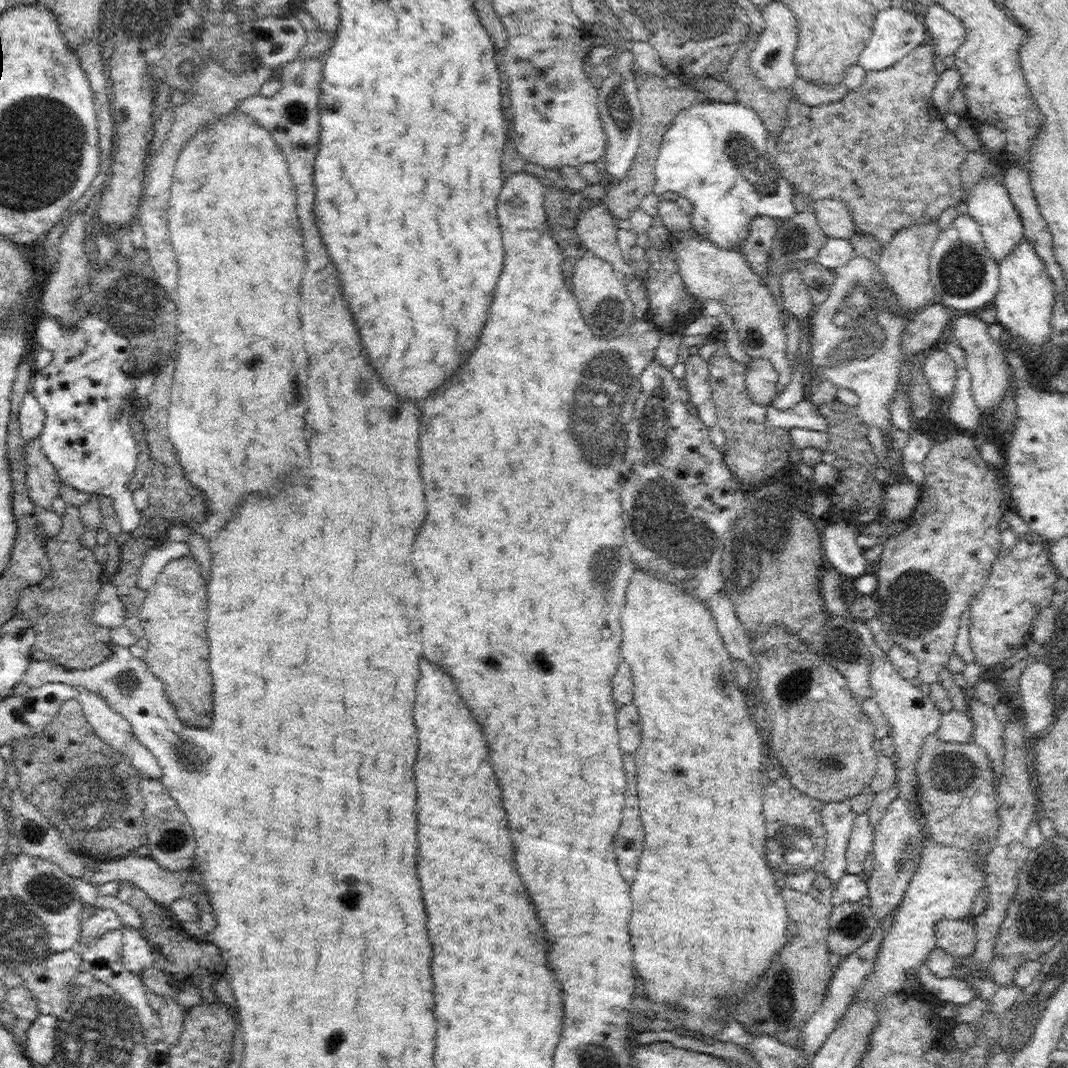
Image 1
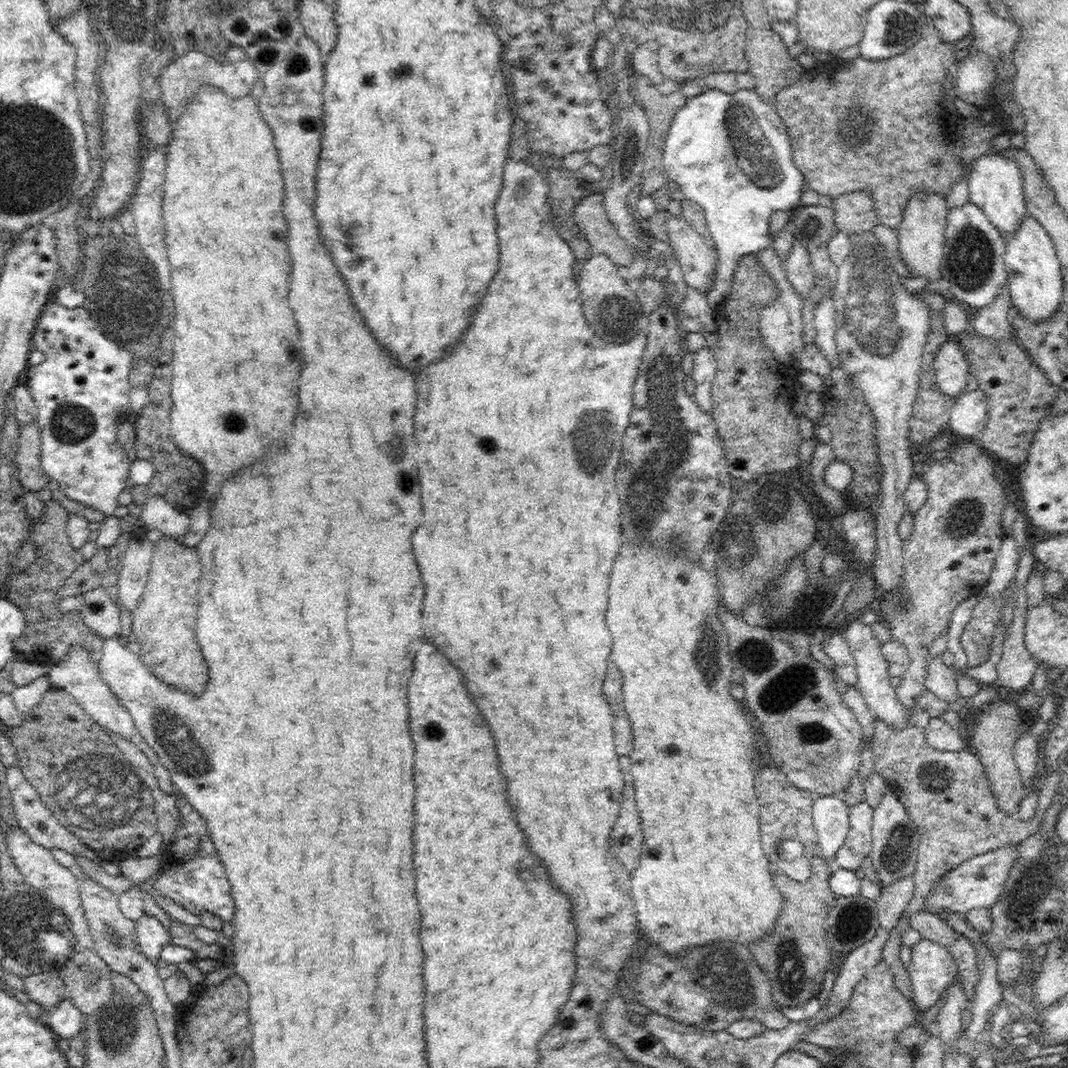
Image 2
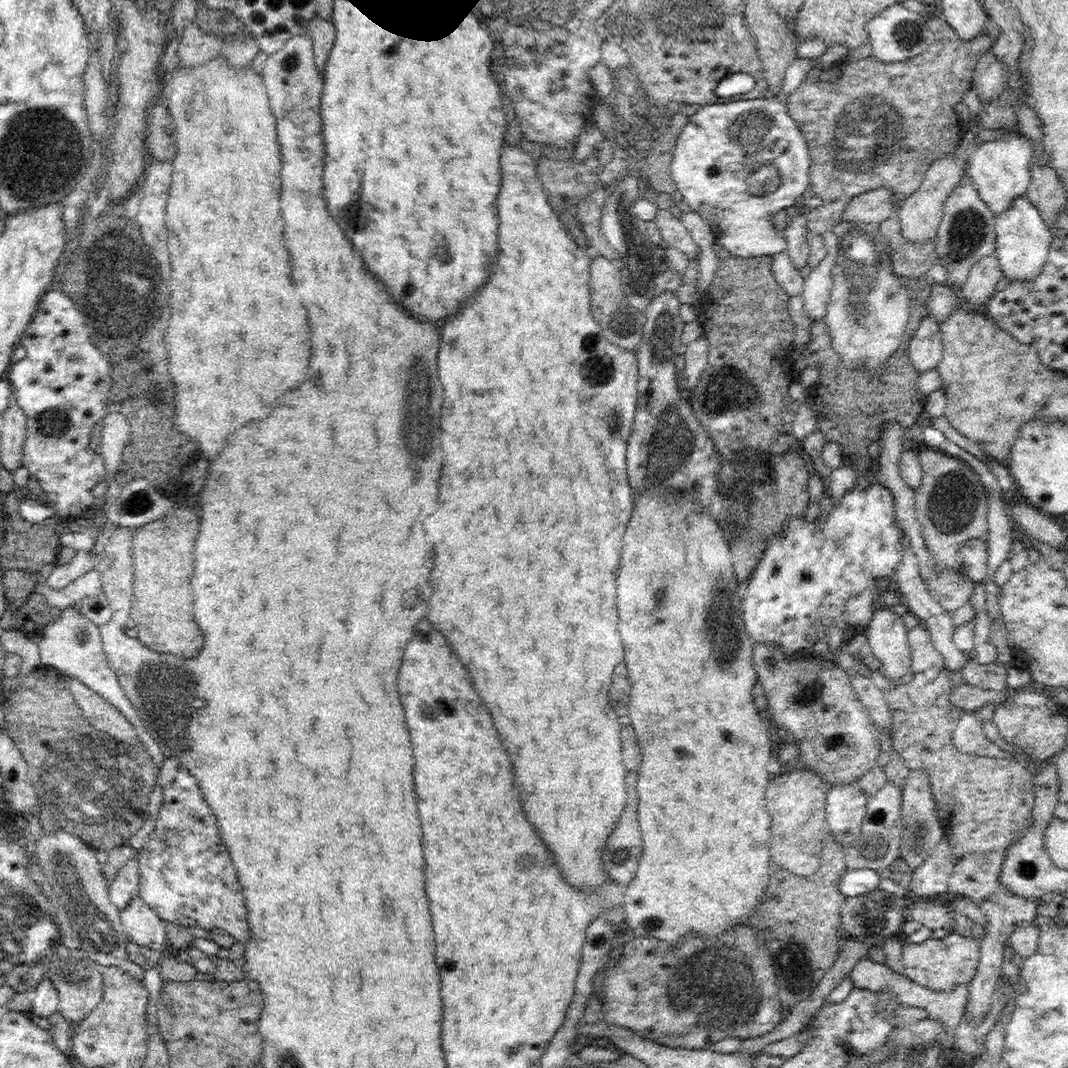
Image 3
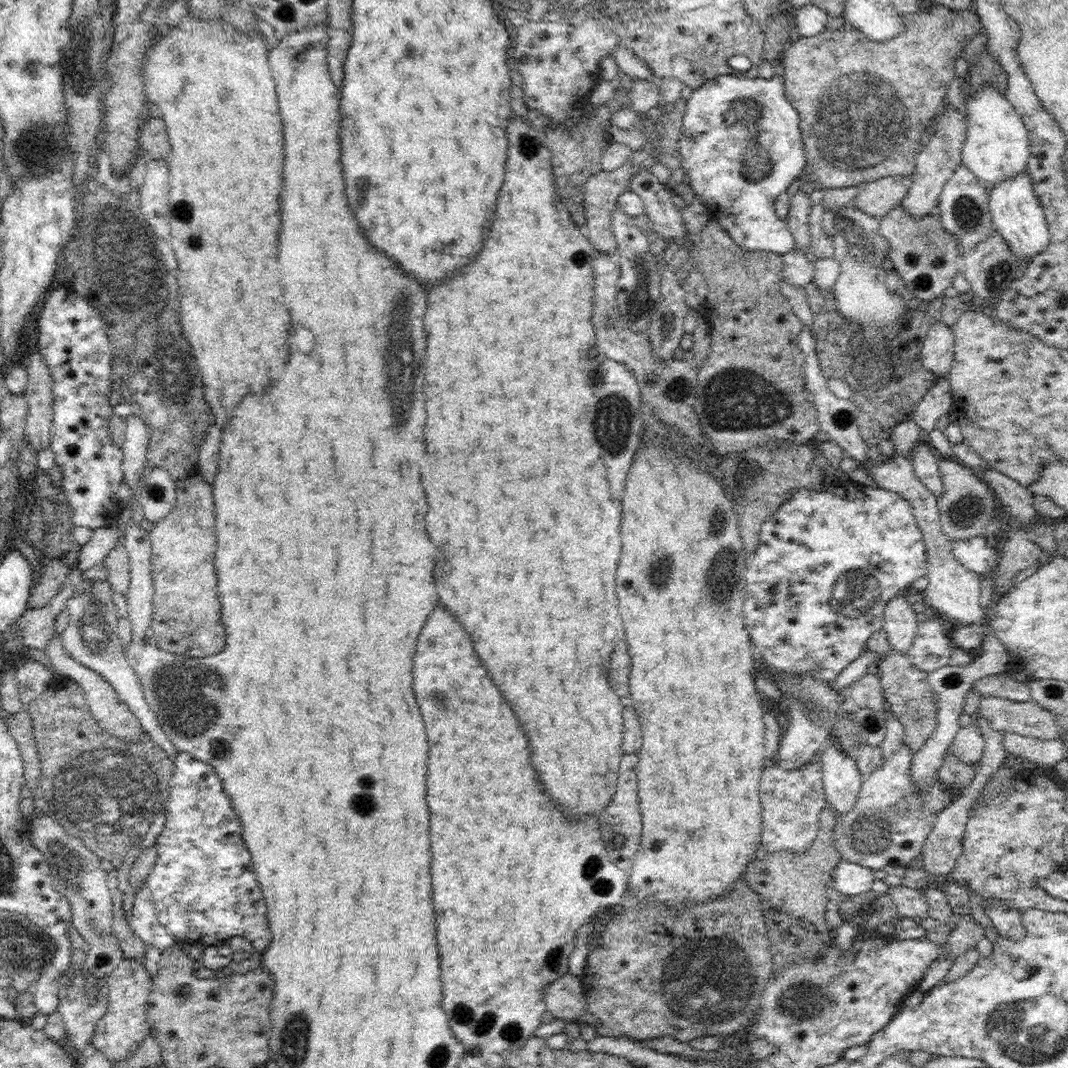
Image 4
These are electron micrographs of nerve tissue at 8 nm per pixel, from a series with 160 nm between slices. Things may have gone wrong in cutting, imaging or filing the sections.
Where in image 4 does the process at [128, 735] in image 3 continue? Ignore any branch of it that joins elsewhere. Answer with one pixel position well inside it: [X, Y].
[113, 715]

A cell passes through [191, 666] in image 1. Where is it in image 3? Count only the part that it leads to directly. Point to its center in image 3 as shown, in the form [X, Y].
[162, 613]

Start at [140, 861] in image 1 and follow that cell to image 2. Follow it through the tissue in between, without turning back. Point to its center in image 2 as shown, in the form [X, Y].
[193, 875]

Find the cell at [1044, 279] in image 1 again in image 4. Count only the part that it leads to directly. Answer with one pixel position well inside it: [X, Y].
[1016, 211]

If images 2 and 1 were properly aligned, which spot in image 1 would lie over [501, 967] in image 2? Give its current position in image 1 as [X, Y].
[506, 971]

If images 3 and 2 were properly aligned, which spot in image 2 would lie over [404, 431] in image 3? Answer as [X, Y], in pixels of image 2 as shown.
[381, 438]

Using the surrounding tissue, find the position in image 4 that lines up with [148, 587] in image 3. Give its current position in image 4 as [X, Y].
[169, 596]

